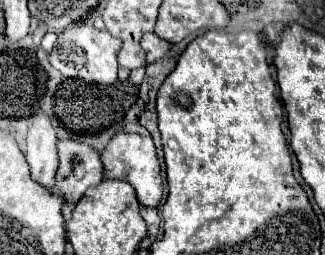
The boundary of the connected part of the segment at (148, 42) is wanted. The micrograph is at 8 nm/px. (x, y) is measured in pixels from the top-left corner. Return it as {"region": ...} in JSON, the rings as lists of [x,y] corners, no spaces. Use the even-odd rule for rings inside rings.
{"region":[[[145,34],[143,40],[141,40],[141,48],[145,50],[147,54],[147,62],[157,62],[159,58],[163,58],[169,50],[169,42],[161,40],[159,36],[155,34]]]}

